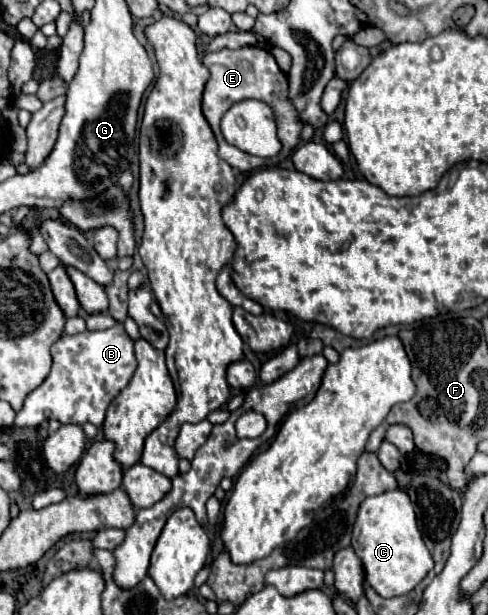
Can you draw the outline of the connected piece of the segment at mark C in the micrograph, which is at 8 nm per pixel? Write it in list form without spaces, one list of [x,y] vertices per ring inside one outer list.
[[[403,488],[387,490],[361,502],[351,546],[363,562],[367,584],[383,598],[411,592],[427,576],[427,572],[433,570],[431,552],[421,540],[409,494]]]

